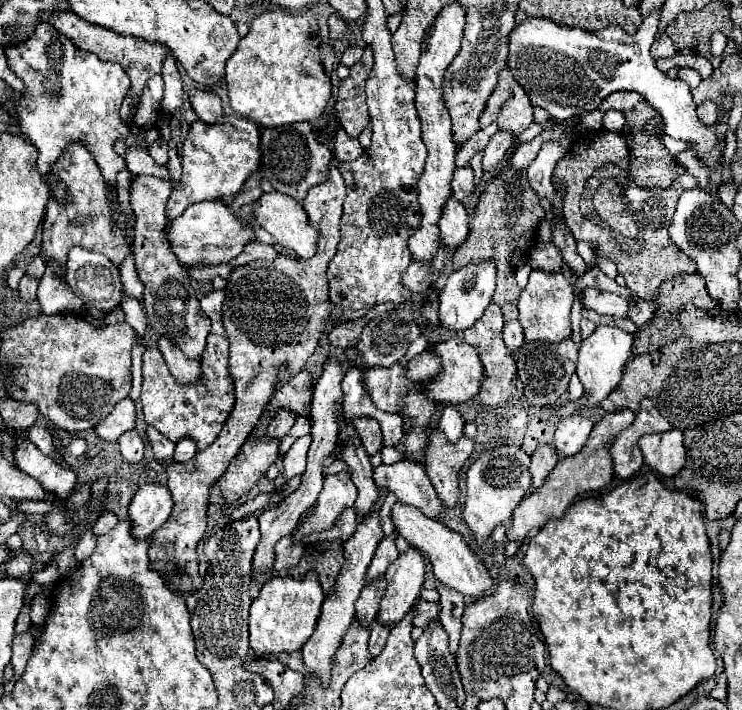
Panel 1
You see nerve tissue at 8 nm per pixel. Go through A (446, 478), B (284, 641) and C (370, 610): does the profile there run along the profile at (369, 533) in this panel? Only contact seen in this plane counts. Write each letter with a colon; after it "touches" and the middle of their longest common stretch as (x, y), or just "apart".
A: apart
B: touches (316, 622)
C: touches (355, 602)

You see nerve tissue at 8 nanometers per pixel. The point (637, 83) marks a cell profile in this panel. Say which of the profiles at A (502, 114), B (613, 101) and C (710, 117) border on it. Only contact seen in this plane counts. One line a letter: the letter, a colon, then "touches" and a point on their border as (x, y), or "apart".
A: touches (520, 86)
B: touches (625, 91)
C: touches (701, 120)

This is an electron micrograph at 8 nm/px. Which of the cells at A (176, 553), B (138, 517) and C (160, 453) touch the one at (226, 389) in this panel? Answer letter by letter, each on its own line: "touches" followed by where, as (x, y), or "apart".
A: touches (228, 372)
B: apart
C: touches (162, 433)

